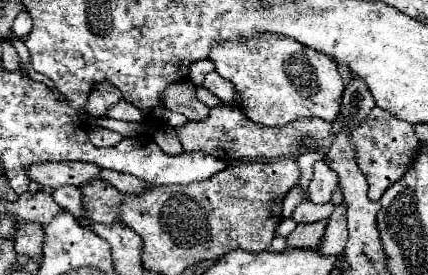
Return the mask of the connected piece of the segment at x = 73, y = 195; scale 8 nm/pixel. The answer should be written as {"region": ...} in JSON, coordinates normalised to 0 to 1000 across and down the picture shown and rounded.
{"region":[[[147,676],[147,684],[133,684],[129,698],[124,698],[124,720],[129,720],[129,735],[143,749],[143,756],[152,756],[152,764],[161,764],[175,793],[194,793],[189,785],[189,771],[194,771],[194,713],[189,713],[189,698],[185,698],[185,684],[175,684],[175,676]]]}

